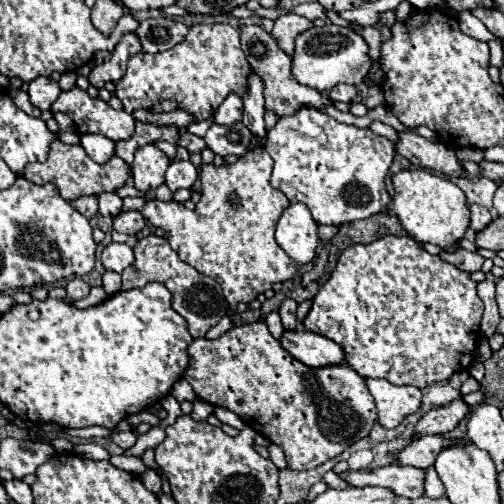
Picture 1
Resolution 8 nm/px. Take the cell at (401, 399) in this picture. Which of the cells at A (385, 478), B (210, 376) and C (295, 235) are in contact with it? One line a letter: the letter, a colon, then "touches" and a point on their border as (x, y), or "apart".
A: apart
B: touches (373, 399)
C: apart

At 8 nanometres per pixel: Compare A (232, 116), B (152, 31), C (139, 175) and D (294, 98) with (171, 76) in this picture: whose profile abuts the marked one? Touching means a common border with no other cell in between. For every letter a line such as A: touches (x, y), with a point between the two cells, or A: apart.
A: touches (226, 97)
B: touches (170, 48)
C: apart
D: touches (244, 52)

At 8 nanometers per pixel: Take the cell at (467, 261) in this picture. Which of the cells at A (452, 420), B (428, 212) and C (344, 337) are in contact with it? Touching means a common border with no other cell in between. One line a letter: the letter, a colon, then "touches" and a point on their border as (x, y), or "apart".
A: apart
B: touches (449, 251)
C: touches (452, 264)

